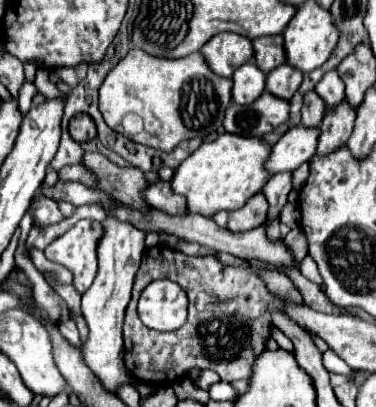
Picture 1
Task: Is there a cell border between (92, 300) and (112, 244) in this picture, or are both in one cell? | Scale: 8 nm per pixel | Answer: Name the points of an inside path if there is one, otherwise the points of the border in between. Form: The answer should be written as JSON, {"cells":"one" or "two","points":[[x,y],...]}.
{"cells":"one","points":[[105,294],[110,269]]}

